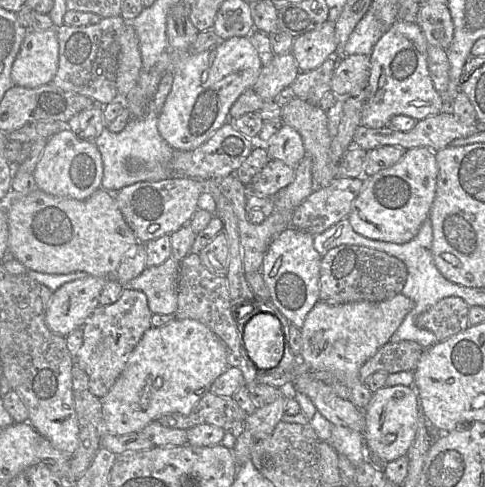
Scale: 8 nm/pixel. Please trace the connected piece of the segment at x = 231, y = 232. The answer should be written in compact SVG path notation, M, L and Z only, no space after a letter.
M227 199L225 209L222 213L222 221L224 223L223 231L225 232L227 241L228 241L228 247L229 247L229 267L227 272L227 280L228 280L228 287L229 287L229 294L230 294L230 303L231 303L231 310L232 315L237 323L238 332L240 336L240 341L242 341L243 337L243 331L246 323L256 315L255 310L260 310L261 312L266 312L269 314L274 315L281 323L283 328L283 341L284 341L284 354L283 357L279 363L279 365L272 369L258 369L257 367L254 367L256 370L263 370L265 371L265 374L281 374L284 372L288 372L288 367L292 363L295 363L295 360L297 359L296 356L294 356L291 352L291 348L289 345L289 326L290 322L282 315L282 313L276 308L276 306L273 304L271 297L270 300L264 300L258 295L256 295L249 284L247 283L245 279L245 271L242 264L242 248L240 244L240 235L239 235L239 228L238 228L238 219L234 213L233 206L230 203L230 201Z

